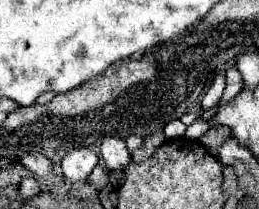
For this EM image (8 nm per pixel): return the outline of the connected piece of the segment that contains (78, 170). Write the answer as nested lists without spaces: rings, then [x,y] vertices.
[[[74,149],[62,159],[64,177],[74,185],[88,183],[88,177],[96,165],[98,165],[98,155],[90,149]]]

